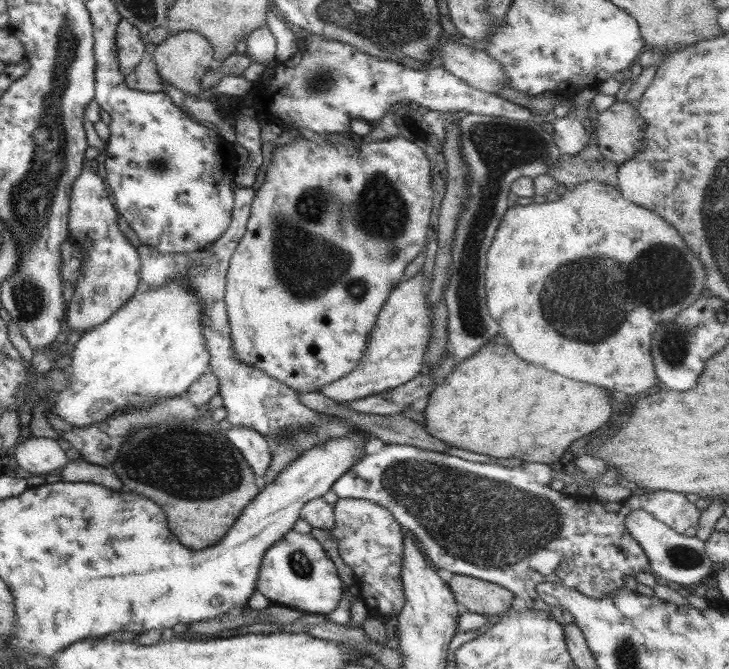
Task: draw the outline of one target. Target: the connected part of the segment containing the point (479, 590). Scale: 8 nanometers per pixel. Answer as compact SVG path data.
M453 575L446 584L456 602L475 614L499 615L508 610L514 599L502 586L468 576Z

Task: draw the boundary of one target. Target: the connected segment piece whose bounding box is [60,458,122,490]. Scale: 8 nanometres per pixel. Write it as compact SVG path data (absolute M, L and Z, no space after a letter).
M81 458L71 459L63 465L60 480L63 482L93 482L99 486L107 486L111 490L119 490L122 482L111 472L113 470L85 462Z

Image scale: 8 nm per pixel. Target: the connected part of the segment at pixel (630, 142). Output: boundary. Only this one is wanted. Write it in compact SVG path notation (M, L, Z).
M615 101L596 119L597 148L603 158L619 164L642 149L642 120L629 103Z

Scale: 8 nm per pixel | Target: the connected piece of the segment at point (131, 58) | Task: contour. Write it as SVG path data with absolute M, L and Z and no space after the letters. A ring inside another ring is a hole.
M125 19L119 21L116 29L116 57L119 72L123 76L131 74L142 57L149 52L145 49L144 39L139 30Z

